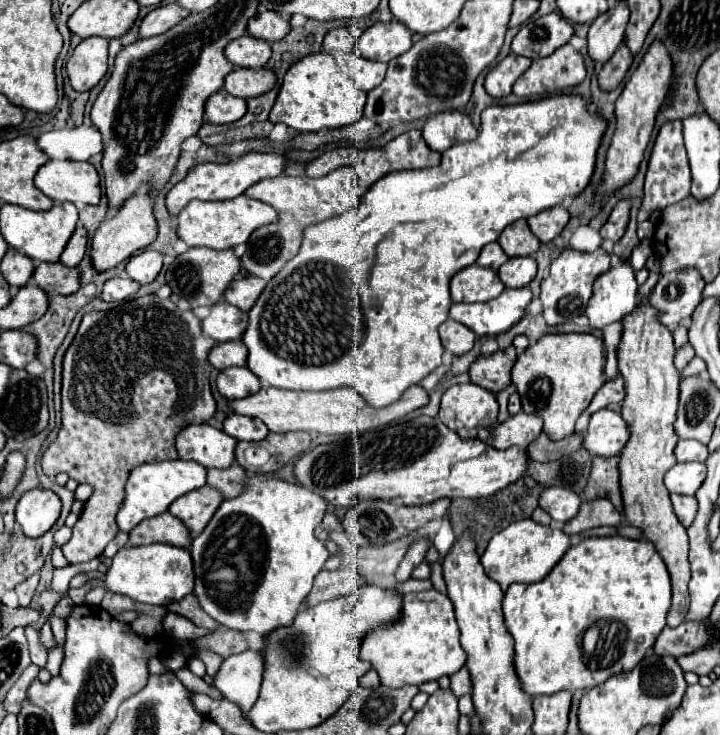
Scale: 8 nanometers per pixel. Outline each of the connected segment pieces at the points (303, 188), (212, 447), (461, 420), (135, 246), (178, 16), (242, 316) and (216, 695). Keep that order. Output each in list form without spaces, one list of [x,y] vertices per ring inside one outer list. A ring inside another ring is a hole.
[[[340,166],[322,178],[286,176],[286,174],[282,174],[278,178],[264,178],[264,180],[256,182],[254,186],[250,186],[246,190],[246,194],[254,200],[270,204],[278,212],[276,222],[268,224],[268,226],[260,226],[252,232],[252,236],[246,244],[248,250],[242,256],[242,264],[250,274],[270,280],[300,250],[302,230],[308,224],[316,224],[316,222],[340,216],[340,214],[356,208],[362,198],[362,188],[358,184],[354,168]]]
[[[190,424],[176,436],[182,460],[194,460],[204,468],[228,468],[234,460],[236,440],[210,424]]]
[[[476,384],[450,386],[442,396],[438,418],[460,436],[476,438],[480,428],[492,426],[498,420],[496,394]]]
[[[138,192],[118,212],[110,214],[110,220],[104,220],[98,226],[92,238],[92,250],[90,250],[92,268],[96,272],[112,270],[114,266],[130,258],[134,252],[144,250],[156,238],[156,220],[152,216],[152,204],[154,204],[154,198],[148,192]]]
[[[174,2],[158,6],[148,16],[142,18],[138,34],[140,34],[140,38],[150,38],[150,36],[162,34],[162,32],[166,32],[166,28],[172,28],[186,16],[188,16],[188,12],[180,10],[178,4],[174,4]]]
[[[222,300],[214,304],[210,316],[202,320],[202,334],[216,342],[230,342],[240,340],[246,326],[248,326],[246,312]]]
[[[182,666],[178,672],[176,672],[176,678],[190,690],[190,692],[200,692],[200,694],[208,694],[210,698],[214,698],[214,700],[220,700],[222,698],[222,694],[214,688],[214,686],[210,686],[210,684],[206,684],[200,676],[196,676],[196,674],[192,674],[190,670],[188,670],[188,666]]]

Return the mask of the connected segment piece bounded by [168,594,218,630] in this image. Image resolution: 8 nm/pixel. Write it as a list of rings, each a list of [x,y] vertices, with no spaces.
[[[188,594],[184,600],[178,600],[176,604],[168,604],[170,612],[176,612],[184,618],[188,618],[190,622],[194,622],[196,626],[204,628],[204,630],[216,630],[218,624],[216,620],[212,620],[212,616],[208,616],[206,612],[202,612],[202,608],[198,606],[198,598],[196,594]]]

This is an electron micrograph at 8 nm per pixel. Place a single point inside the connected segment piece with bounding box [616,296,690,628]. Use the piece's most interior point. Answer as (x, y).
(646, 352)

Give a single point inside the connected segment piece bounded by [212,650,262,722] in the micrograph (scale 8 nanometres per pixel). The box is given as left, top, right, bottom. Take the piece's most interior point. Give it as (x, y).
(239, 678)

